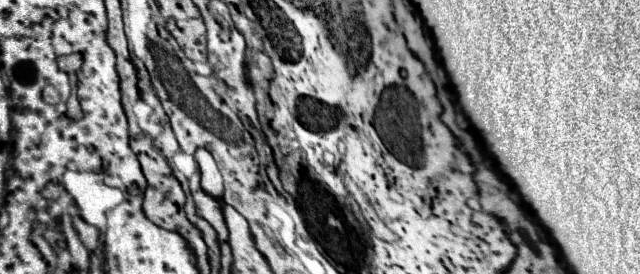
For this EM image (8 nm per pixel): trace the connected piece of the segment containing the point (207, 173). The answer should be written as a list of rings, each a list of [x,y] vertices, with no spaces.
[[[200,148],[200,150],[196,150],[196,160],[198,160],[200,172],[202,172],[202,188],[208,194],[220,198],[222,192],[224,192],[224,188],[222,188],[222,176],[218,172],[218,166],[216,166],[212,154],[208,150]]]

